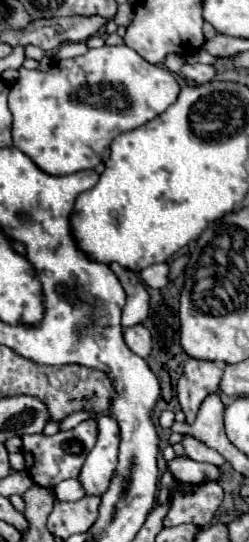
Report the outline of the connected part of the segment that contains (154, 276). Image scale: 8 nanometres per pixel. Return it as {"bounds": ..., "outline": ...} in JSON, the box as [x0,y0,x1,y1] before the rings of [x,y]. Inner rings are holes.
{"bounds":[140,264,170,288],"outline":[[[152,264],[140,272],[140,278],[150,286],[150,288],[164,288],[170,282],[170,268],[168,264]]]}

